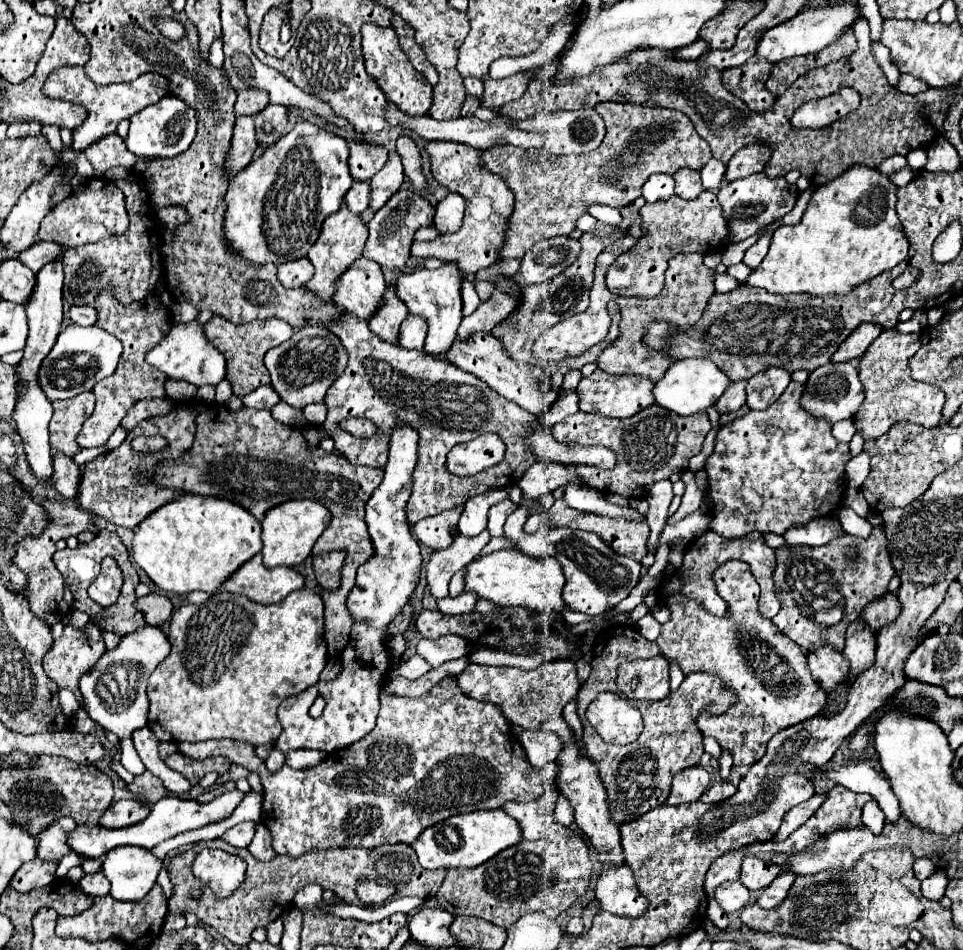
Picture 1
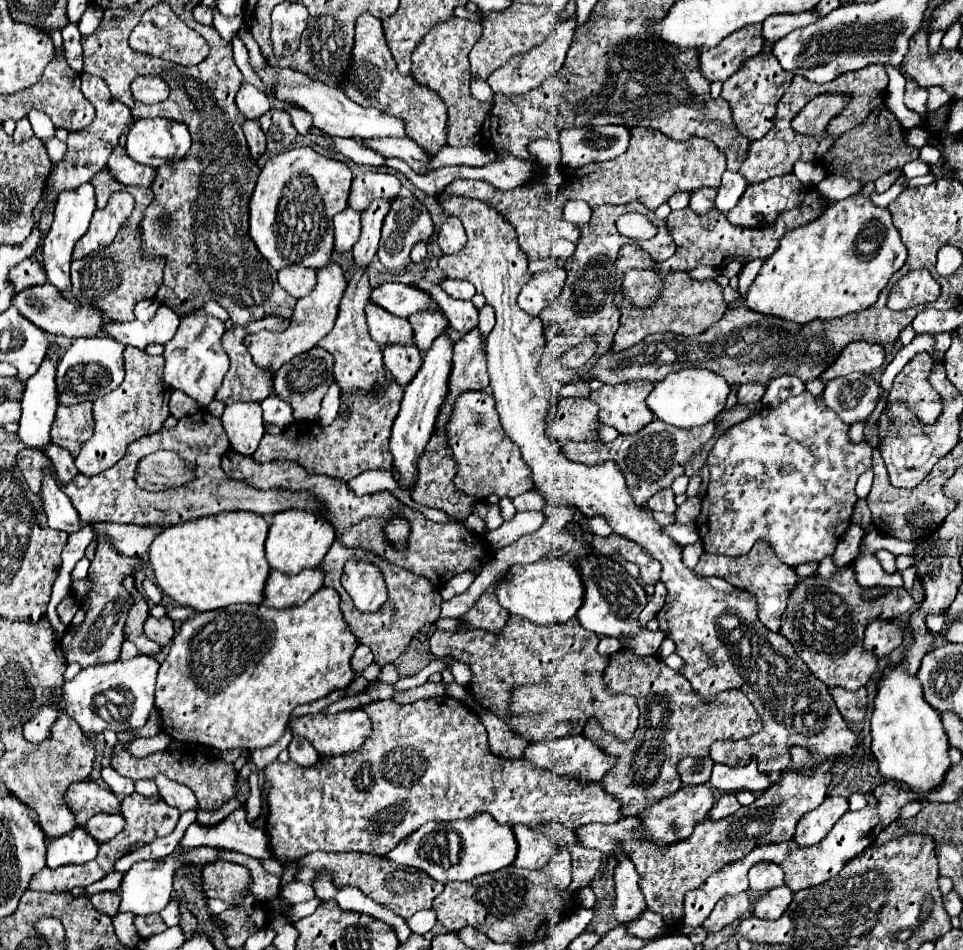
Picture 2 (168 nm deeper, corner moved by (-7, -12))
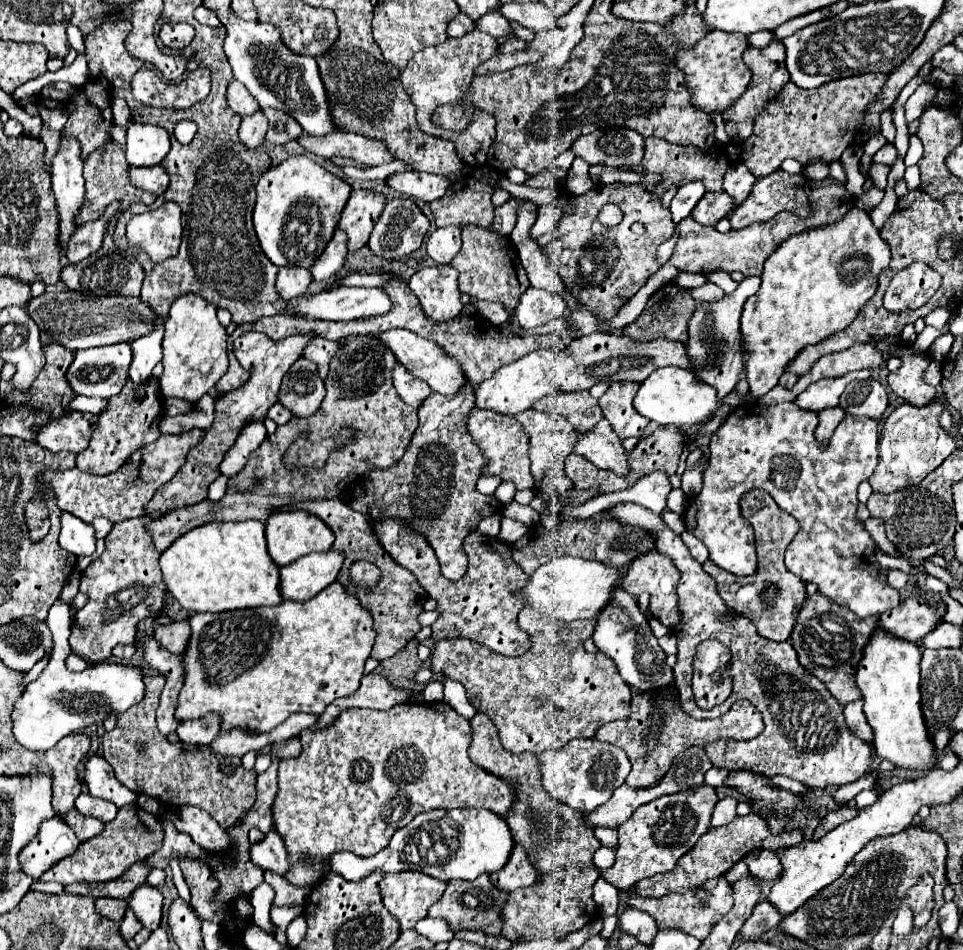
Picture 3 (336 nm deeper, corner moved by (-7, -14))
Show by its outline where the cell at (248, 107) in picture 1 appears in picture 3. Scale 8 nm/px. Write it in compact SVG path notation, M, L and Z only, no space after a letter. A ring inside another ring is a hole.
M231 81L229 83L229 87L227 87L227 103L229 103L229 107L237 113L237 115L241 115L241 117L245 117L245 115L253 115L255 111L259 111L261 107L259 107L259 103L255 103L255 99L251 99L251 95L249 95L249 91L243 87L243 83L239 83L239 81Z

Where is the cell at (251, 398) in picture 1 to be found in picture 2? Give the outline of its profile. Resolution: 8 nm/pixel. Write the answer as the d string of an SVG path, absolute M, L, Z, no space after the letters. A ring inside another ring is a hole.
M271 393L271 397L261 401L261 407L263 407L265 423L273 423L273 425L277 425L281 429L285 429L287 425L293 423L291 407L285 401L281 401L279 397L275 397L273 393Z

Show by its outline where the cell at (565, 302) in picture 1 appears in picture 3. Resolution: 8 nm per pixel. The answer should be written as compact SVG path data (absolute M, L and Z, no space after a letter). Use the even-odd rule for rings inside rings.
M611 185L591 189L585 195L573 197L575 211L563 215L557 229L555 241L545 249L551 263L557 267L567 291L577 299L577 303L593 313L599 323L613 319L623 305L645 285L645 281L661 269L657 261L657 249L661 243L673 237L675 223L671 211L663 209L659 199L649 195L643 187L631 185L615 189ZM605 203L615 203L623 209L623 221L617 227L605 227L597 221L597 213ZM639 221L647 227L647 233L637 237L631 233L631 225Z

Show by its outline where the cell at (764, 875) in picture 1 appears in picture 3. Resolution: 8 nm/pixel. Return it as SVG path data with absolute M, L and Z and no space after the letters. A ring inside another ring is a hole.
M755 849L745 857L745 861L749 865L753 879L757 879L757 881L775 881L783 873L783 867L781 867L775 851Z

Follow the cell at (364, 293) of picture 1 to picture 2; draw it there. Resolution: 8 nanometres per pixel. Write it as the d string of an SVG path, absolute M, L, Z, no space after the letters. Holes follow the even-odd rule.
M367 303L367 327L371 333L371 339L379 345L415 345L413 341L413 329L405 317L397 317L387 313L385 309Z

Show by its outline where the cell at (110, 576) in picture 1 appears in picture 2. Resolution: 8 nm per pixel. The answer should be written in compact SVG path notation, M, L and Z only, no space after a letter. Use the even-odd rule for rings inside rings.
M99 535L97 537L97 553L95 559L89 565L89 581L91 591L89 595L89 609L85 613L85 621L81 625L75 625L65 631L61 639L61 649L65 653L67 663L79 663L81 667L97 665L97 663L111 663L119 659L121 645L125 641L123 627L127 613L131 609L131 595L123 587L123 579L129 575L135 575L137 569L143 567L143 561L137 557L121 555L109 541L109 537Z

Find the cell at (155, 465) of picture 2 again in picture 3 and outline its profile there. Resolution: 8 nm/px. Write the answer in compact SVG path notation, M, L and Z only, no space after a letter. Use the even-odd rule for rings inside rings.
M257 331L243 333L241 337L235 339L233 353L235 353L237 361L249 369L251 377L243 387L239 387L237 391L231 391L231 395L225 395L223 399L215 401L215 421L207 429L203 443L199 447L191 449L191 453L187 455L187 463L181 467L181 471L171 481L167 481L163 487L159 487L159 491L147 505L149 517L157 519L157 517L163 517L167 511L207 499L209 483L213 483L219 477L219 463L223 461L227 447L231 447L231 443L235 441L235 435L239 435L239 427L243 427L243 419L263 419L265 417L267 407L271 407L277 401L277 393L279 393L283 375L303 355L303 349L313 339L315 339L315 335L303 333L303 335L293 335L287 339L273 341L265 333L257 333Z

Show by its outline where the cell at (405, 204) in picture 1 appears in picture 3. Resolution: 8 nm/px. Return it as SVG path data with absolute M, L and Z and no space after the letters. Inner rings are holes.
M397 197L397 199L391 199L383 211L383 215L379 217L379 221L375 223L373 231L371 231L371 239L369 239L369 249L387 259L387 261L393 261L393 259L401 259L401 257L409 257L413 251L417 251L427 235L427 229L429 229L429 219L423 215L423 211L413 203L413 199L405 199L405 197Z

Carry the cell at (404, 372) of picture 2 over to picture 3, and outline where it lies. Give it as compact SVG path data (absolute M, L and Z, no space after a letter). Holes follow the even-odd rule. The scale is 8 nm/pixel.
M395 363L395 367L393 367L393 385L395 385L399 397L411 407L419 407L423 403L423 399L427 399L427 395L431 395L431 387L427 387L427 383L413 377L407 371L407 367L403 367L403 363Z

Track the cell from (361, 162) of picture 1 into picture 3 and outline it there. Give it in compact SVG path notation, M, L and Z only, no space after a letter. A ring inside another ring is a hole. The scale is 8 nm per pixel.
M357 189L351 193L339 221L339 227L349 235L349 251L357 251L367 245L371 227L383 213L385 203L387 197L371 189Z

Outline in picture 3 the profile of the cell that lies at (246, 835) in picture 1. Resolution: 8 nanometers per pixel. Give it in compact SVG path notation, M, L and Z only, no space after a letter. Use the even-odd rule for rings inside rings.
M143 883L131 893L129 909L137 915L137 919L143 923L143 927L155 931L159 927L161 915L163 915L163 893L157 887Z

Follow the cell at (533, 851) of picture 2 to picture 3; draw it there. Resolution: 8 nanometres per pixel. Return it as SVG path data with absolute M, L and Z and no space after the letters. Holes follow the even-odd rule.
M521 843L515 845L507 865L501 871L491 875L493 883L497 887L505 889L505 891L515 891L519 887L529 887L529 885L533 885L537 881L537 877L539 877L539 871L529 861L527 851L525 851L525 847Z

